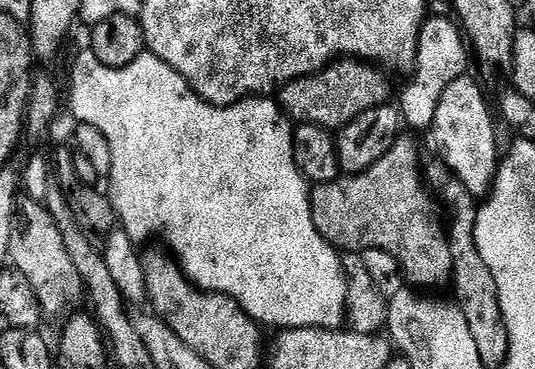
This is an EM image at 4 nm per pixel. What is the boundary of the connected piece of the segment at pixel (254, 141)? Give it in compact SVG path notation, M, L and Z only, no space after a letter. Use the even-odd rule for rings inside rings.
M85 48L85 51L83 51L83 52L82 52L82 54L81 54L81 55L79 55L79 56L78 56L78 58L77 58L77 63L75 63L75 64L74 64L74 66L73 66L73 91L71 91L71 92L70 92L70 94L69 94L69 91L68 91L68 94L67 94L67 106L68 106L68 109L69 109L69 106L70 106L70 108L71 108L71 109L73 109L73 114L74 114L74 116L75 116L75 117L77 117L77 118L78 118L78 119L77 119L77 120L76 120L76 121L77 121L77 122L78 122L78 123L80 123L80 125L82 125L82 126L94 126L94 127L95 127L95 128L99 128L99 132L103 132L103 136L107 136L107 144L111 144L111 172L110 172L110 173L109 173L109 174L108 174L108 176L107 176L107 182L109 182L109 188L108 188L108 187L107 187L107 194L108 194L108 196L109 196L109 198L111 198L111 199L112 199L112 201L113 201L113 206L114 206L114 210L115 210L115 212L116 212L116 213L117 213L117 216L118 216L118 219L119 219L119 226L120 226L120 229L121 229L121 230L122 230L122 231L124 231L124 232L125 232L125 233L126 233L126 234L127 234L127 236L129 236L129 237L130 237L130 239L131 239L131 241L132 241L132 242L133 242L133 243L136 243L136 244L142 244L142 242L145 242L145 241L146 241L146 242L145 242L145 243L148 243L148 242L149 242L149 241L150 241L150 240L153 240L153 239L149 239L149 240L148 240L148 238L153 238L153 237L155 237L155 236L156 236L156 234L162 234L162 236L163 236L163 237L165 237L165 238L166 238L166 240L167 240L167 241L169 241L169 243L167 243L167 246L168 246L168 249L169 249L169 250L170 250L170 251L171 251L171 253L172 253L172 255L173 255L173 257L174 257L174 258L176 258L176 259L177 259L177 261L178 261L178 262L180 262L180 263L181 263L181 269L182 269L182 270L184 270L184 272L185 272L185 274L186 274L186 275L187 275L187 276L188 276L188 277L189 277L189 280L190 280L190 282L192 282L192 283L193 283L193 285L195 285L195 286L199 286L199 287L201 287L201 289L202 289L202 290L212 290L212 291L213 291L213 293L215 293L215 294L225 294L225 295L226 295L226 296L227 296L227 297L228 297L228 298L233 298L233 299L235 299L235 301L237 301L237 303L239 303L239 304L240 304L240 306L241 306L241 307L243 307L243 308L244 308L244 310L245 310L245 311L247 311L247 312L248 312L248 313L249 313L249 314L250 314L250 316L252 316L252 317L253 317L253 319L254 319L254 320L256 320L256 322L257 322L257 323L258 323L258 324L260 324L260 325L261 325L261 326L262 326L262 327L265 327L265 328L268 328L268 326L277 326L277 327L276 327L276 328L288 328L288 329L290 329L290 330L294 330L294 329L295 329L295 328L307 328L307 327L308 327L308 326L314 326L314 327L315 327L315 328L323 328L323 329L324 329L324 330L336 330L336 329L338 329L338 327L340 327L340 326L341 326L341 325L342 325L342 323L344 323L344 322L345 322L345 321L346 321L346 306L347 306L347 304L348 304L348 292L347 292L347 284L346 284L346 283L345 283L345 267L344 267L344 265L343 265L343 258L342 258L342 255L341 255L341 254L340 254L340 253L338 253L338 251L337 251L337 250L336 250L336 249L335 249L335 248L334 248L334 247L333 247L333 245L332 245L332 244L330 244L330 242L328 242L328 241L327 241L327 240L323 240L323 236L319 236L319 232L318 232L318 231L317 231L317 229L316 229L316 228L315 228L315 220L314 220L314 219L313 219L313 217L312 217L312 216L311 216L311 200L310 200L310 199L309 199L309 195L310 195L310 193L311 193L311 186L310 186L310 183L308 183L308 182L306 182L306 180L305 180L305 178L304 178L304 176L302 176L302 175L301 175L301 173L300 173L300 172L299 172L299 168L298 168L298 167L297 167L297 165L296 165L296 164L295 164L295 156L294 156L294 155L293 155L293 131L294 131L294 129L295 129L295 126L294 126L294 123L292 123L292 122L290 122L290 121L289 121L289 119L288 119L288 118L286 118L286 117L285 117L285 114L284 114L284 112L282 112L282 111L281 111L281 108L280 108L280 106L278 106L278 105L277 105L277 103L276 103L276 101L274 101L274 99L273 99L273 98L272 98L272 97L269 97L269 96L254 96L254 97L252 97L252 98L246 98L246 99L245 99L245 101L244 101L244 102L237 102L237 103L235 103L235 105L234 105L234 106L212 106L212 105L211 105L211 104L210 104L210 103L209 103L209 102L204 102L204 100L202 100L202 99L201 99L201 97L200 97L200 96L198 96L198 95L197 95L197 94L196 94L196 92L194 92L194 91L193 91L193 90L192 90L192 88L191 88L191 87L190 87L190 86L189 86L189 85L187 85L187 83L186 83L186 82L185 82L185 77L184 77L184 76L182 76L182 74L180 74L180 73L179 73L179 72L175 72L175 68L171 68L171 67L170 67L170 66L168 66L168 65L167 65L167 63L166 63L166 62L164 62L164 61L163 61L163 60L159 60L159 59L158 59L158 58L156 58L156 56L154 56L154 55L153 55L153 54L151 54L151 53L148 53L148 52L146 52L146 53L143 53L143 54L140 54L140 55L139 55L139 57L137 57L137 58L136 58L136 59L135 59L135 60L134 60L134 61L133 61L133 62L132 62L132 63L131 63L131 64L127 64L127 65L126 65L126 66L124 66L124 67L123 67L123 68L107 68L107 67L106 67L106 66L104 66L104 65L103 65L103 64L99 64L99 60L98 60L98 59L97 59L97 57L96 57L96 56L95 56L95 52L94 52L94 51L93 51L93 50L92 50L92 48Z

